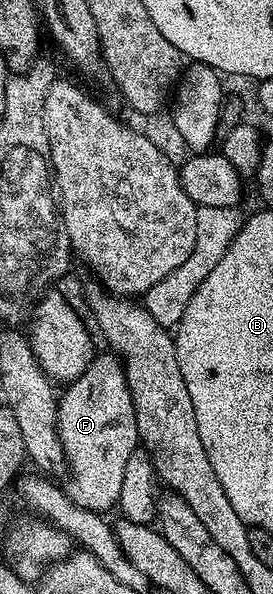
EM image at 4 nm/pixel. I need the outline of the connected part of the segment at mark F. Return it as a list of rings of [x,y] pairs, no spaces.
[[[98,354],[91,365],[87,365],[84,373],[60,392],[57,401],[57,432],[61,438],[68,474],[73,474],[73,480],[67,486],[69,498],[83,509],[109,513],[109,510],[117,507],[119,489],[123,489],[123,473],[127,469],[127,461],[131,461],[131,453],[138,450],[139,440],[135,401],[127,385],[124,366],[116,355],[104,354]]]

